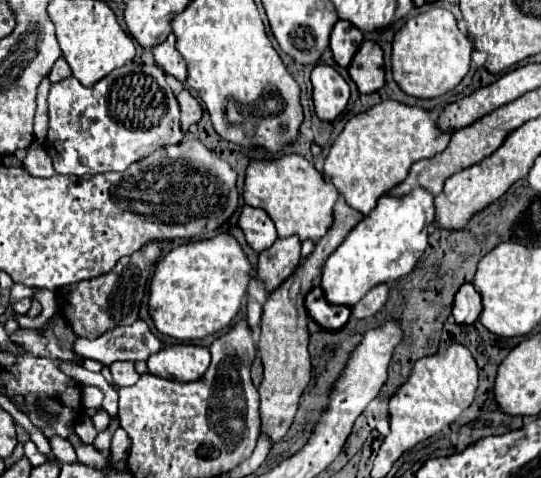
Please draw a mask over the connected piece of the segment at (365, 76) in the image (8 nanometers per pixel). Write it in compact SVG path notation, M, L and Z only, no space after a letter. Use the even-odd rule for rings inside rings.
M363 41L347 69L359 93L375 93L385 83L383 51L375 41Z

